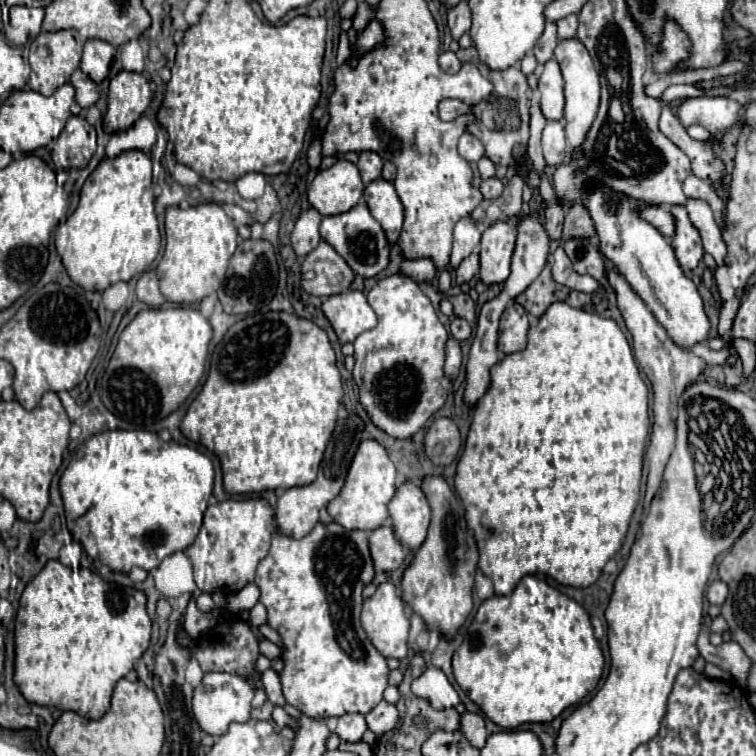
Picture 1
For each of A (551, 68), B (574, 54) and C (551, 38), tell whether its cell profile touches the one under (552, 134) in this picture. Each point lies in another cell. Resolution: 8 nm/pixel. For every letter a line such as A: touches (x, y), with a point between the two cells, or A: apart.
A: touches (555, 119)
B: touches (565, 135)
C: apart

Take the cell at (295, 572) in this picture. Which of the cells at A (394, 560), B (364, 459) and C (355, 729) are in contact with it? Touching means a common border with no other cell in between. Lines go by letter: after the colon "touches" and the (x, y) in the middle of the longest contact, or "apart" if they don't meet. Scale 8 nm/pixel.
A: touches (370, 553)
B: touches (348, 528)
C: touches (351, 712)

